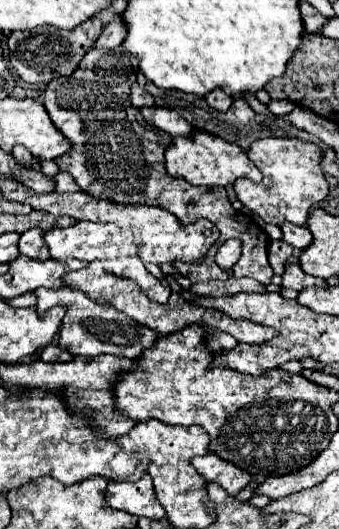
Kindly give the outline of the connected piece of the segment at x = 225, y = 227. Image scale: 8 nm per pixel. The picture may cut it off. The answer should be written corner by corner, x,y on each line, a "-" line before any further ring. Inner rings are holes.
118,47
118,49
90,49
90,53
86,53
82,65
70,75
70,77
60,77
58,81
50,81
50,85
46,87
44,91
44,105
46,105
46,111
50,113
50,119
54,121
54,125
62,131
62,135
66,135
72,143
74,143
74,149
68,153
68,155
62,155
56,159
60,171
68,171
74,175
76,183
90,195
94,197
102,197
102,199
110,199
110,201
116,201
116,203
130,203
130,205
156,205
156,207
162,207
170,213
174,213
182,223
194,223
198,219
208,219
212,221
218,231
220,231
220,237
218,241
210,247
206,259
200,263
200,265
188,265
188,263
182,263
182,261
174,261
174,267
180,275
188,277
192,283
198,283
198,281
212,281
212,279
220,279
220,281
226,281
232,277
252,277
264,285
270,285
272,283
272,267
268,263
268,245
270,245
270,239
266,235
266,231
262,227
258,227
250,215
246,213
238,213
230,199
228,199
228,193
226,189
214,189
214,187
196,187
196,185
190,185
188,181
182,181
180,177
172,177
168,175
166,167
164,167
164,151
172,145
172,137
168,133
162,133
160,129
154,129
150,123
144,121
142,113
134,107
130,107
126,101
130,97
130,85
136,81
136,75
138,75
138,59
128,53
124,47
-
98,105
118,105
118,109
102,109
-
230,237
238,237
242,239
244,247
242,247
242,257
240,261
232,267
232,271
222,271
216,261
214,261
214,255
218,251
218,247
230,239

